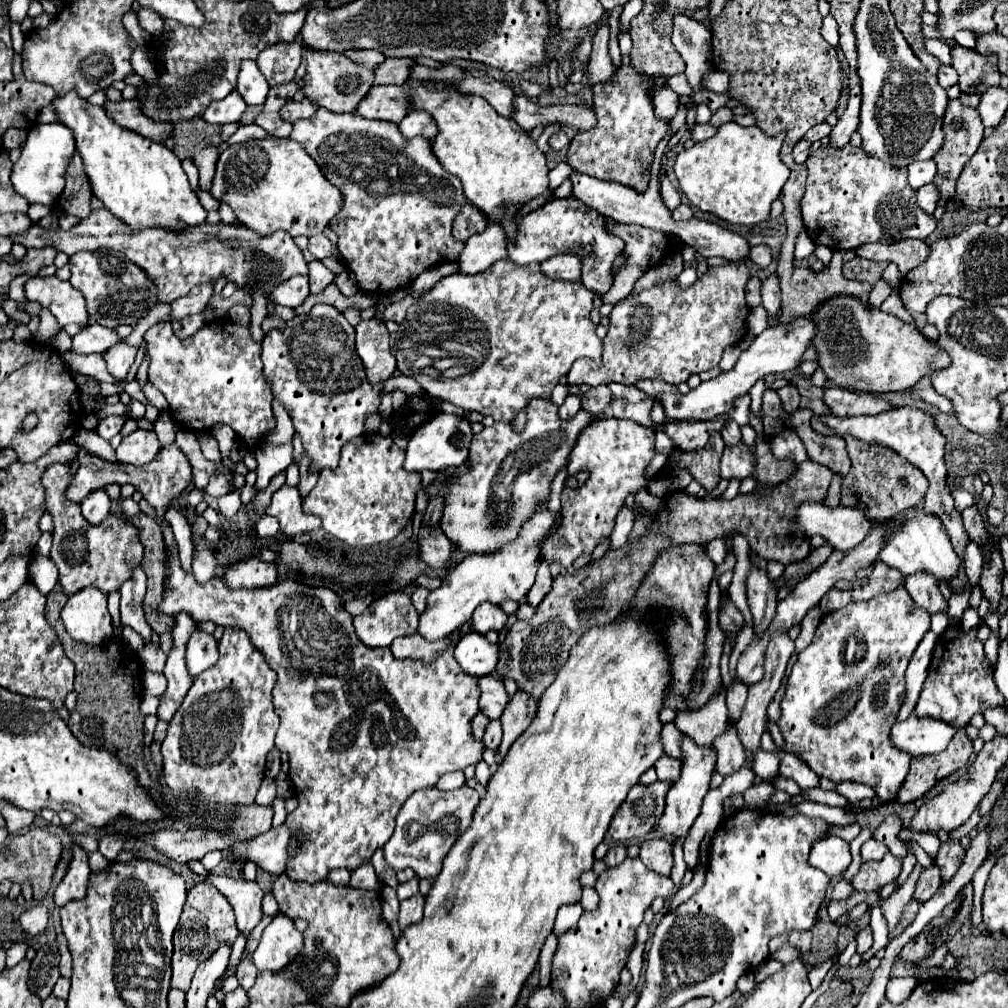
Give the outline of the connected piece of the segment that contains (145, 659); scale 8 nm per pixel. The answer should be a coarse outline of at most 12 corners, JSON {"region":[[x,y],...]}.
{"region":[[152,643],[140,659],[146,669],[162,673],[166,655]]}

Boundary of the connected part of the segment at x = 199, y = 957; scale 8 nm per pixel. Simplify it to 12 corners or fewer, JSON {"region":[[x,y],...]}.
{"region":[[196,883],[174,931],[172,987],[238,935],[228,899]]}

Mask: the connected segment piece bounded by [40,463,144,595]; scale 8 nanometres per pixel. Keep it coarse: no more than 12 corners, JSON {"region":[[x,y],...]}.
{"region":[[70,463],[42,473],[50,559],[68,595],[118,591],[144,559],[122,515],[92,525],[66,491]]}

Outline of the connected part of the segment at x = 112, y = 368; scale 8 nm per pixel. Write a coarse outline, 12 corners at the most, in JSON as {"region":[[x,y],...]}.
{"region":[[126,343],[110,347],[104,355],[108,373],[126,379],[138,349]]}

